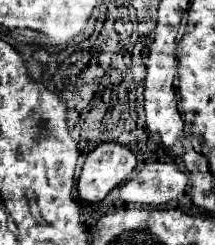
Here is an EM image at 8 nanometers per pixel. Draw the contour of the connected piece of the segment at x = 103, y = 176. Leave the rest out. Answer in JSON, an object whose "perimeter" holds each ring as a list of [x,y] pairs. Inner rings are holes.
{"perimeter":[[[101,143],[85,159],[77,191],[83,201],[97,203],[135,169],[135,155],[119,143]]]}

